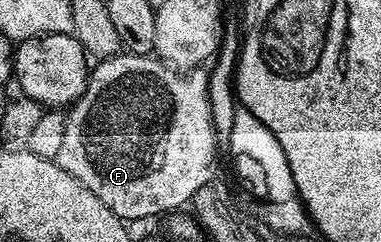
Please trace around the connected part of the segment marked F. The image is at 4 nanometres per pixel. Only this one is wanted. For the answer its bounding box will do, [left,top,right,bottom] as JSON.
[59,54,217,222]

